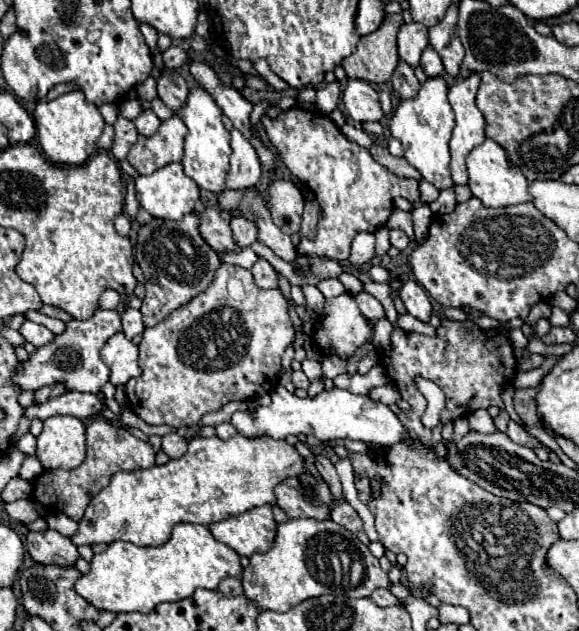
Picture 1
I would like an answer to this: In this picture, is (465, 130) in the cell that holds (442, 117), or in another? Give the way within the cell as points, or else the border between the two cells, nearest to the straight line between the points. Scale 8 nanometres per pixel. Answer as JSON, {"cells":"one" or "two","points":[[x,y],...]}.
{"cells":"two","points":[[451,83],[448,101],[455,113],[455,127],[452,131],[449,146],[451,153],[450,169],[455,184]]}

